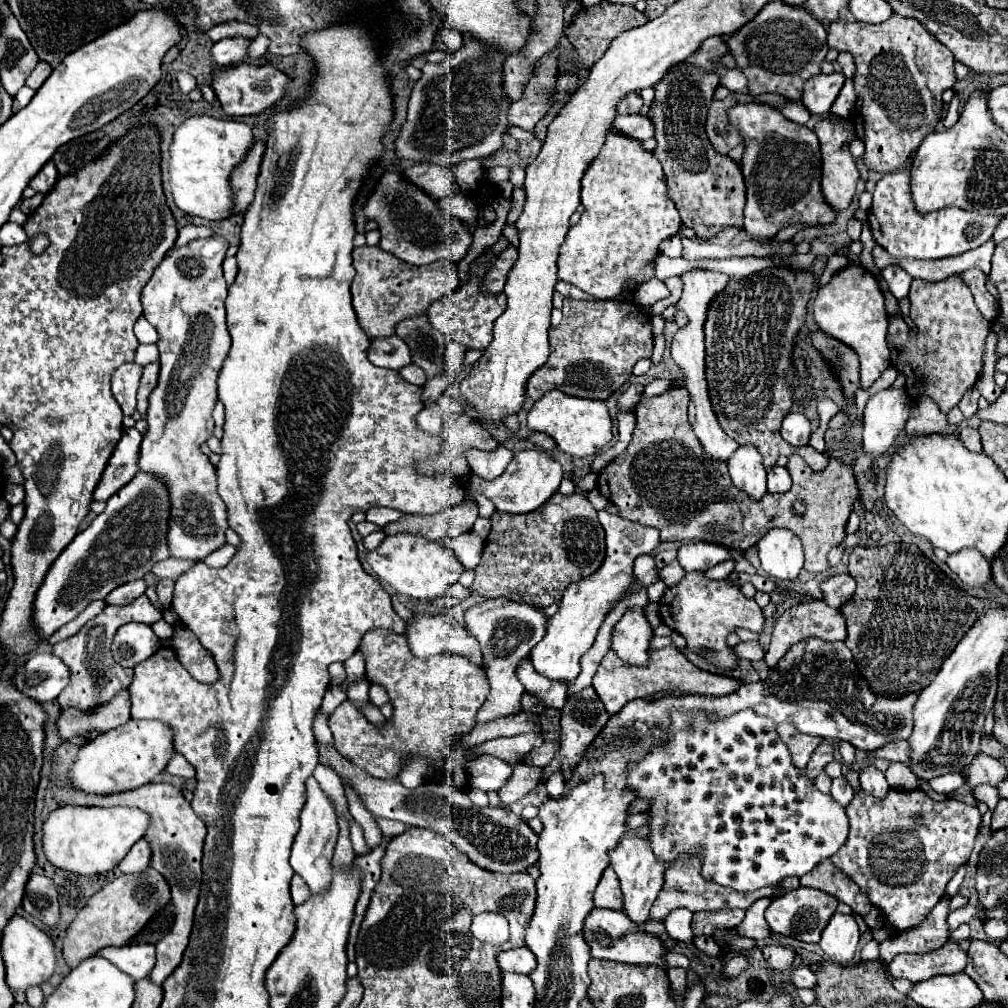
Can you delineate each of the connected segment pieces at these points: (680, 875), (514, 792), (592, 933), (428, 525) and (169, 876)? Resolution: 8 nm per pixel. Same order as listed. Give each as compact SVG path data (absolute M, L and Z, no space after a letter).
M682 859L682 863L674 863L674 867L668 867L664 873L664 885L662 891L658 893L652 911L650 911L650 919L654 921L662 921L670 911L684 907L690 909L692 913L696 911L718 911L718 909L748 909L758 897L778 897L780 895L780 887L776 885L768 885L764 889L758 891L748 891L748 893L738 893L738 891L730 891L730 887L722 887L718 883L706 883L700 875L698 875L698 859Z
M518 763L514 767L514 775L512 775L510 783L506 783L504 791L498 793L498 795L500 795L502 803L516 803L526 793L534 791L538 787L540 779L542 779L542 769L540 767L526 765L526 763Z
M596 909L590 911L590 915L584 921L584 939L590 945L590 953L596 959L608 959L608 961L622 961L622 963L630 963L630 965L660 965L664 967L662 957L668 953L668 949L664 947L664 943L634 927L634 923L630 923L630 919L626 919L626 915L622 915L622 911L610 911L610 909Z
M468 499L436 515L406 515L396 523L386 525L384 533L394 535L400 531L408 531L408 533L420 533L428 539L444 539L472 531L476 519L478 519L478 507L474 501Z
M68 773L58 777L58 783L52 785L52 795L60 805L122 805L122 807L136 807L150 815L150 825L144 833L144 839L148 841L152 849L150 867L154 867L158 873L162 873L172 889L172 905L176 911L176 923L172 925L170 933L156 943L156 965L150 971L150 979L158 985L180 965L182 953L188 945L192 921L194 921L194 909L198 903L198 891L200 891L200 859L202 859L202 845L206 837L206 825L202 819L196 817L190 803L182 795L180 789L168 785L168 783L146 783L132 791L122 793L110 793L110 795L90 795L84 791L76 791L70 787L70 781L66 779Z

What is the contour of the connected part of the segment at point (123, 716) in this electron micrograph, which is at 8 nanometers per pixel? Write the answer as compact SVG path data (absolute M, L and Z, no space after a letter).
M122 689L108 703L96 705L92 711L78 711L74 707L62 709L56 729L62 741L70 741L72 737L84 737L92 741L98 735L126 723L128 719L130 719L130 695L128 689Z

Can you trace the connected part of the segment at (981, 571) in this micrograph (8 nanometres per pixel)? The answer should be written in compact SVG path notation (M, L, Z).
M964 547L958 553L948 555L946 565L970 587L982 587L990 581L990 563L978 549Z

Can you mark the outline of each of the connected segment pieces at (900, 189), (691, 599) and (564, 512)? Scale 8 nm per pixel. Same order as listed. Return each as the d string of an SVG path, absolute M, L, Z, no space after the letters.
M910 165L902 171L886 173L878 181L874 189L874 203L868 211L868 223L876 243L900 259L942 259L966 253L988 241L998 221L1000 217L984 217L958 207L918 213L910 191Z
M690 571L676 587L664 591L660 605L660 619L672 631L678 631L686 639L686 649L700 655L700 649L708 649L710 655L700 655L708 663L730 671L738 665L738 655L728 646L726 639L736 629L764 629L762 609L752 597L742 595L740 585L732 579L708 579L704 571Z
M556 493L542 507L538 507L538 511L530 511L530 515L506 515L498 511L492 515L492 529L486 539L486 549L480 565L474 569L476 579L472 591L486 599L506 597L510 601L546 607L562 599L564 587L592 575L602 565L604 553L604 529L598 523L596 509L586 495L574 493L564 497L562 493Z

